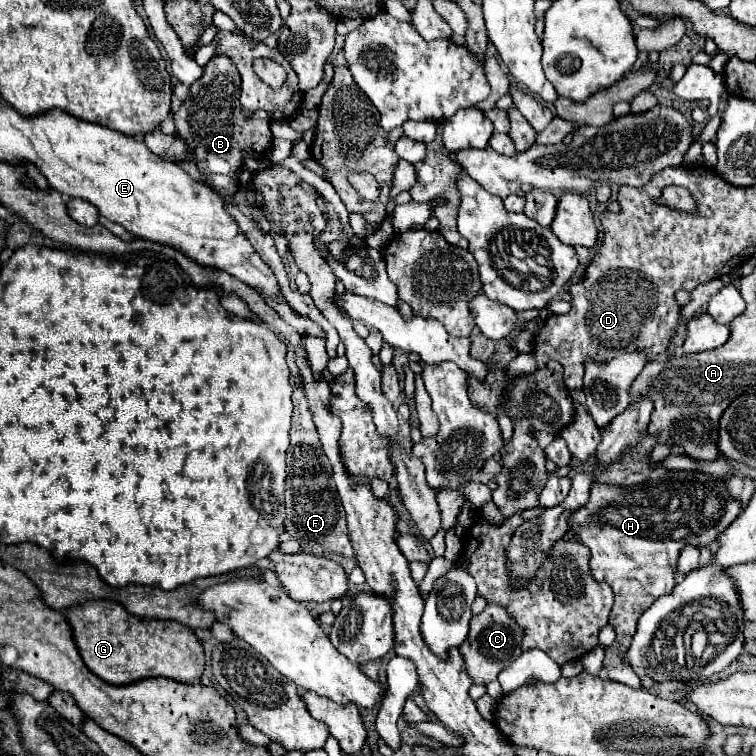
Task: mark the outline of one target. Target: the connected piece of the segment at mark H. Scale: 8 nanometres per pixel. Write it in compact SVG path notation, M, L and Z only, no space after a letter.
M676 470L668 472L662 478L646 480L638 486L608 486L608 484L594 484L590 490L590 500L586 506L578 508L570 516L570 530L574 530L576 538L582 540L592 552L590 566L592 576L598 582L608 582L614 593L614 603L609 616L609 624L616 630L616 642L606 648L604 666L608 668L608 678L614 682L622 682L632 688L640 688L640 678L632 672L632 668L626 668L618 662L618 656L626 652L634 632L636 632L636 620L638 616L660 596L672 592L676 586L674 582L674 570L678 556L684 546L704 546L718 538L720 532L724 532L732 520L742 512L742 502L738 498L732 498L726 490L726 484L722 478L698 472L698 470Z

